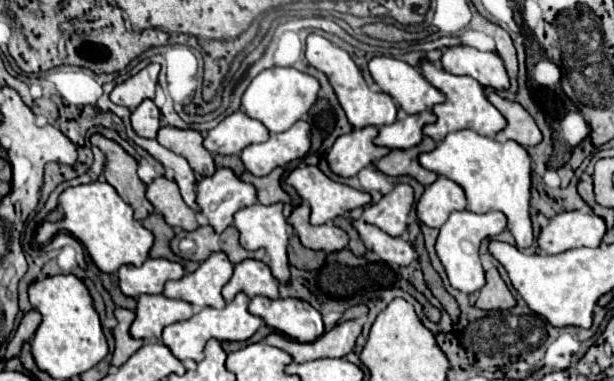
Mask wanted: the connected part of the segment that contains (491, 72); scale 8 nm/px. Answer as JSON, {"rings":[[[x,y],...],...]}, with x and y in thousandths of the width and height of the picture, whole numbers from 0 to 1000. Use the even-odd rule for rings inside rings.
{"rings":[[[738,121],[721,136],[718,168],[725,189],[767,199],[790,231],[829,231],[829,199],[822,189],[819,157],[806,136],[783,136],[767,121]]]}

